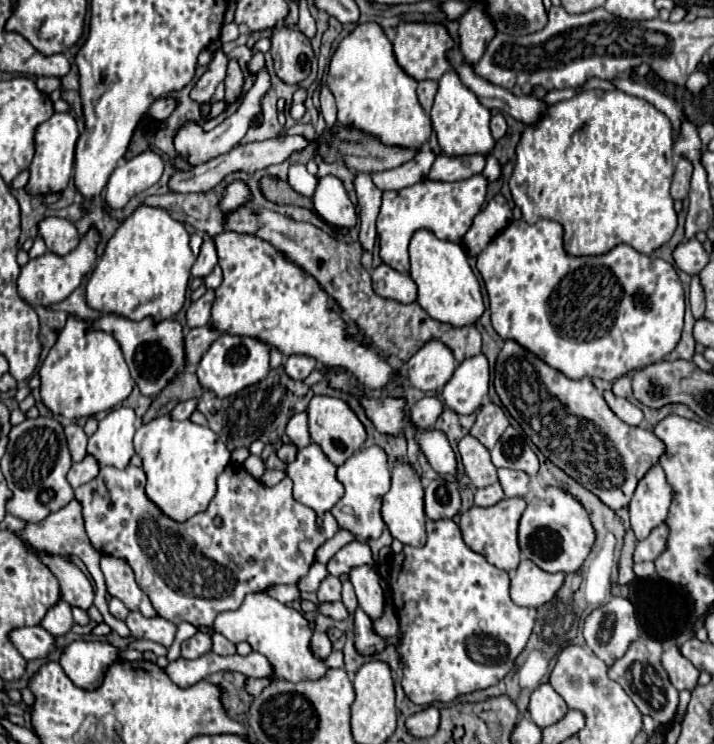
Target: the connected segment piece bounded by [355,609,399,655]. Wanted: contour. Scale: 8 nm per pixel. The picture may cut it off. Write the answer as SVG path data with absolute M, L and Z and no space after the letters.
M363 609L355 611L355 647L361 655L383 651L387 643L397 643L399 636L383 638L373 633L373 625Z

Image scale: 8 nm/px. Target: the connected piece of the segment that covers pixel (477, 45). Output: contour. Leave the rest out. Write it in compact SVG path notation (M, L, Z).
M475 3L459 21L459 49L465 57L465 63L475 65L489 41L495 37L493 23L487 19L483 3Z

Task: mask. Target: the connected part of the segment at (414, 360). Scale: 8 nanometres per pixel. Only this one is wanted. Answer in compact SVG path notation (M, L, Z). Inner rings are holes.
M439 341L421 347L407 361L407 375L413 387L421 391L441 391L457 367L451 349Z

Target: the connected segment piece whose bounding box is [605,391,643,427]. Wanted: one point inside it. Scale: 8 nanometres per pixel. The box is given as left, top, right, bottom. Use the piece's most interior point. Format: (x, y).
(623, 408)

